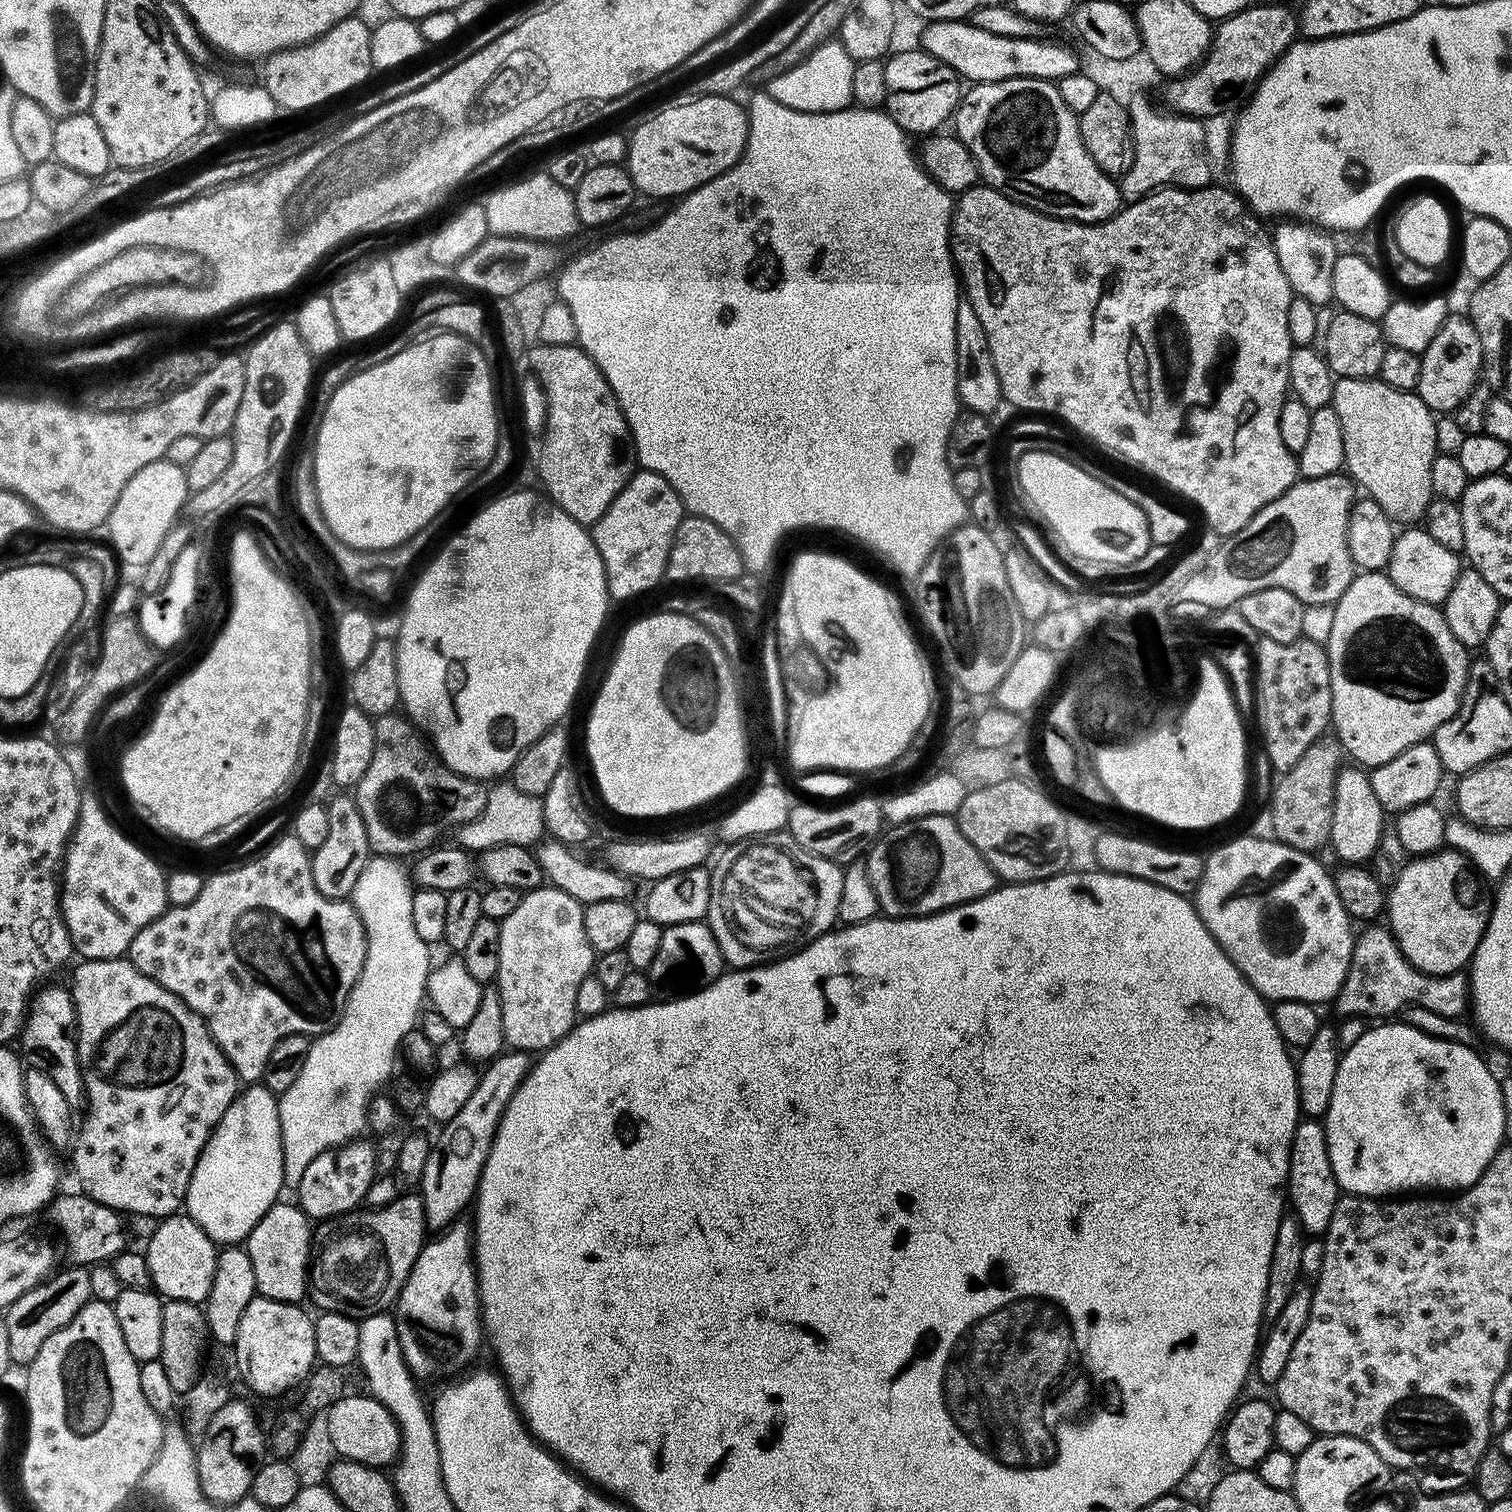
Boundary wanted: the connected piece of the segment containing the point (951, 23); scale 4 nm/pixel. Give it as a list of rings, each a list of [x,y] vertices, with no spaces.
[[[933,20],[925,23],[920,48],[941,60],[968,82],[985,84],[1010,78],[1038,78],[1057,82],[1067,75],[1081,71],[1080,60],[1064,44],[1052,40],[1033,38],[1002,38],[978,30],[971,22],[963,20]]]

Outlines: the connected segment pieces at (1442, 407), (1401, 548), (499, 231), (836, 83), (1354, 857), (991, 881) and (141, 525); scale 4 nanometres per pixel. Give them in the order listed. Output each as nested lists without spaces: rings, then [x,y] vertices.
[[[1449,314],[1430,346],[1426,346],[1419,357],[1420,373],[1414,391],[1433,414],[1455,413],[1456,408],[1466,402],[1470,390],[1481,383],[1484,371],[1482,338],[1478,338],[1478,330],[1474,330],[1467,315]]]
[[[1408,526],[1396,537],[1386,574],[1392,579],[1394,586],[1410,594],[1410,598],[1440,606],[1458,578],[1462,567],[1460,560],[1457,553],[1446,550],[1446,546],[1440,545],[1435,538],[1430,538],[1430,534],[1425,532],[1423,527]]]
[[[547,174],[528,176],[492,192],[483,201],[489,233],[497,236],[528,237],[531,240],[563,242],[578,229],[573,193],[554,182]]]
[[[831,39],[816,45],[799,63],[771,77],[766,85],[768,96],[780,105],[803,113],[837,112],[851,105],[854,70],[857,63],[845,50],[845,46]]]
[[[1360,766],[1341,767],[1334,786],[1334,814],[1332,815],[1332,838],[1330,848],[1336,851],[1341,865],[1367,865],[1379,849],[1379,842],[1386,831],[1384,807],[1374,795],[1368,781],[1369,773]]]
[[[919,816],[897,823],[883,833],[866,853],[867,876],[877,896],[879,911],[888,918],[909,916],[933,916],[959,904],[990,894],[998,887],[996,871],[970,846],[970,838],[962,834],[960,825],[952,816]]]
[[[165,458],[142,466],[142,470],[126,482],[122,494],[118,494],[118,502],[114,502],[114,510],[108,515],[106,531],[119,563],[121,560],[124,564],[144,566],[150,562],[167,532],[181,519],[180,511],[185,511],[189,495],[184,469],[174,462]]]

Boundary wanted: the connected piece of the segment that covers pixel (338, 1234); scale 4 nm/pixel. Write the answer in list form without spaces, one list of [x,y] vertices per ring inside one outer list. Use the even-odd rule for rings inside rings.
[[[401,1194],[384,1208],[368,1208],[338,1216],[315,1225],[308,1269],[307,1295],[320,1312],[337,1312],[359,1322],[370,1314],[389,1311],[400,1296],[402,1286],[426,1243],[423,1202],[419,1195]]]

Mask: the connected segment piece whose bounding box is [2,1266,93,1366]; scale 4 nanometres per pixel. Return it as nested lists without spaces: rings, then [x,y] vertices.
[[[84,1266],[67,1267],[64,1269],[61,1267],[47,1280],[22,1294],[22,1298],[18,1298],[3,1313],[2,1319],[6,1322],[6,1330],[10,1330],[7,1345],[10,1346],[13,1365],[32,1364],[34,1358],[38,1358],[38,1350],[42,1350],[42,1342],[46,1342],[50,1334],[62,1330],[62,1326],[69,1324],[78,1314],[78,1310],[82,1310],[82,1306],[86,1306],[88,1301],[93,1299],[89,1269]]]

